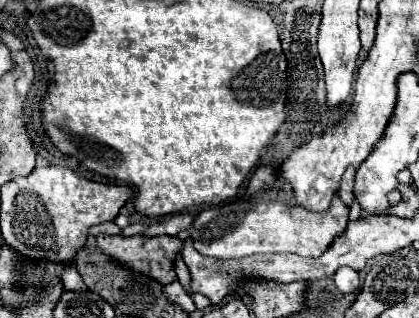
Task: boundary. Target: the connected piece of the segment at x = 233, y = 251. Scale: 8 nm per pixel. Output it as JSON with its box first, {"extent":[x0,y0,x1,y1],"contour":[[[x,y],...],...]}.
{"extent":[191,165,349,259],"contour":[[[261,165],[251,175],[245,195],[221,207],[207,207],[205,211],[201,211],[191,227],[191,239],[195,243],[195,249],[201,255],[213,259],[243,259],[257,253],[295,253],[301,257],[317,257],[325,253],[329,249],[329,243],[333,243],[337,235],[345,233],[349,221],[349,207],[339,199],[339,195],[333,197],[333,203],[329,211],[325,211],[325,215],[305,211],[303,207],[293,207],[293,203],[281,203],[281,199],[277,197],[277,193],[281,191],[281,179],[277,179],[277,175],[281,173],[273,165]]]}

